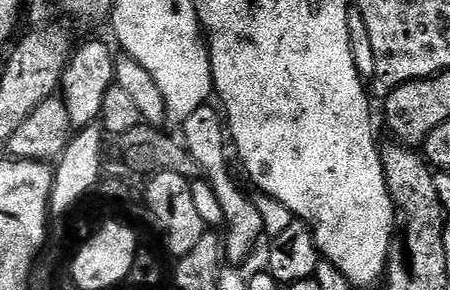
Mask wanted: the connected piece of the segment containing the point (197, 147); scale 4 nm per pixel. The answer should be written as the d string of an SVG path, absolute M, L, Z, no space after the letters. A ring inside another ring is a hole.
M206 103L199 107L194 114L189 115L181 123L183 144L188 153L195 159L198 168L204 178L214 189L217 199L221 203L221 209L225 217L225 230L223 233L223 255L226 262L233 267L243 265L243 261L252 253L257 241L265 233L265 219L259 211L256 202L249 199L235 183L227 167L227 129L222 114L212 104Z

